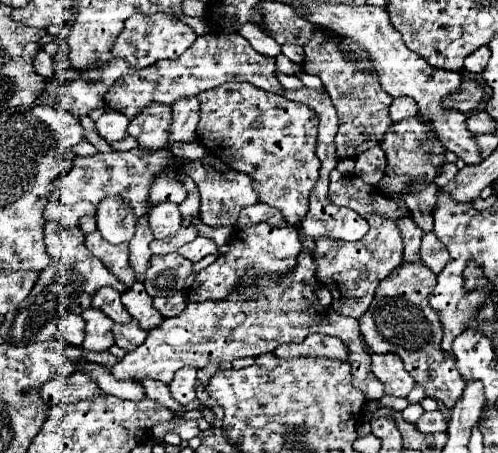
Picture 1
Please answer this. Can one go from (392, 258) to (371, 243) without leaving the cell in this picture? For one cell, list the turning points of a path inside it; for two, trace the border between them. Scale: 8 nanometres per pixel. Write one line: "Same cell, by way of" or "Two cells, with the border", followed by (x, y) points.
Same cell, by way of (391, 261)

